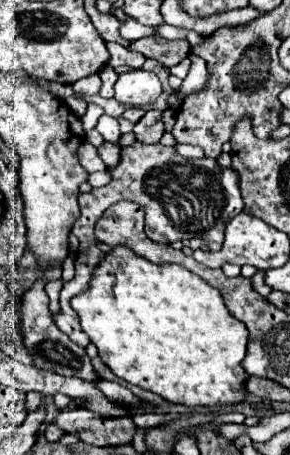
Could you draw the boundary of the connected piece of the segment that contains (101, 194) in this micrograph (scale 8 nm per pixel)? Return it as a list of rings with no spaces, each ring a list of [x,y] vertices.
[[[134,142],[132,146],[122,148],[118,168],[110,170],[112,182],[104,188],[94,188],[88,194],[78,198],[82,214],[74,222],[72,234],[78,236],[80,248],[76,258],[76,276],[72,282],[64,284],[60,292],[60,306],[62,312],[54,316],[58,328],[68,334],[78,346],[88,346],[90,338],[84,334],[78,322],[78,314],[70,306],[70,298],[82,294],[86,286],[90,286],[90,278],[94,274],[94,266],[106,254],[98,248],[94,226],[104,214],[104,210],[118,200],[134,200],[140,206],[146,206],[146,234],[152,242],[158,244],[172,244],[190,238],[202,238],[210,242],[224,242],[224,228],[226,224],[242,212],[244,202],[238,188],[238,174],[232,168],[222,170],[216,160],[202,158],[202,160],[186,160],[176,154],[174,148],[166,148],[162,144],[142,144]]]

